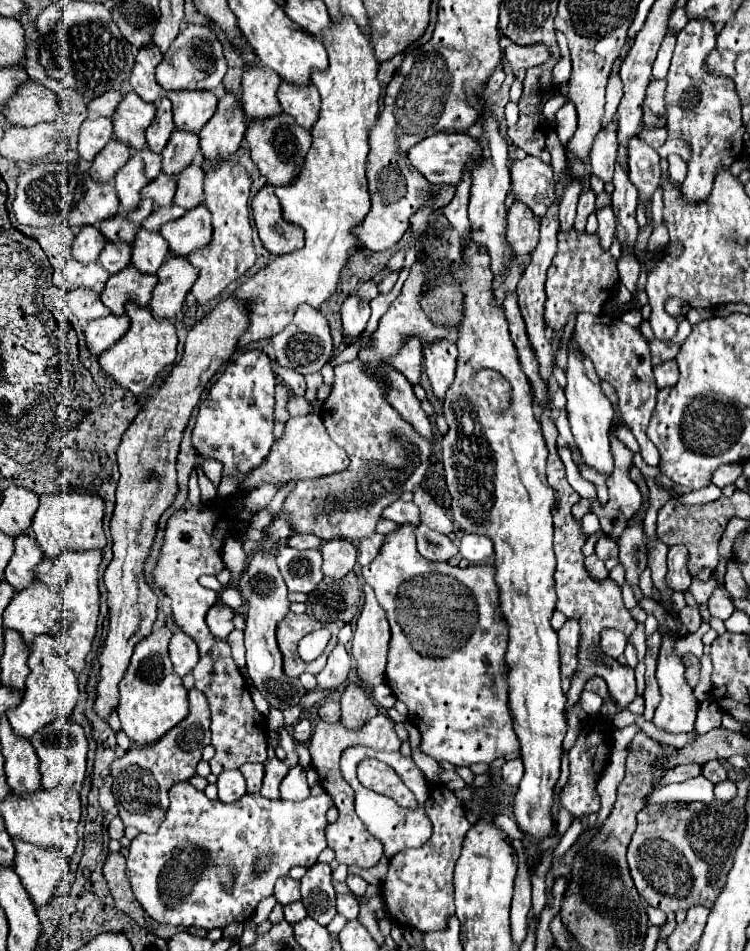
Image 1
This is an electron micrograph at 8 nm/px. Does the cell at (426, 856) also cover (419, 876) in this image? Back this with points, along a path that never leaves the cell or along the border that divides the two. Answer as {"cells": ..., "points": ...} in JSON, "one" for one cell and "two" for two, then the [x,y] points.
{"cells":"one","points":[[425,868]]}

